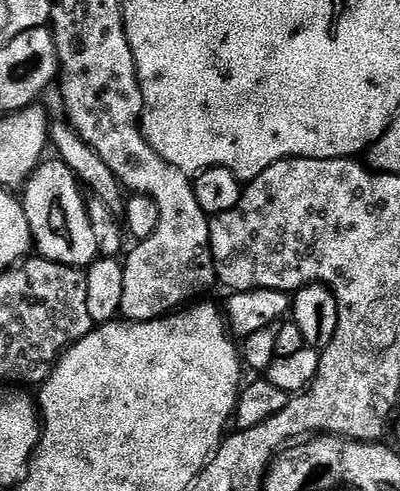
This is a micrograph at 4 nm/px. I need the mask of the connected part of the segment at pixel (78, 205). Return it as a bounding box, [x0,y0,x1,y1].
[20,157,99,268]

